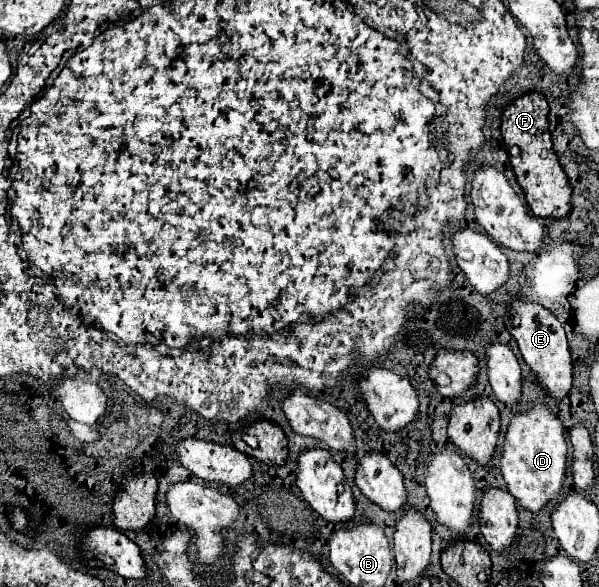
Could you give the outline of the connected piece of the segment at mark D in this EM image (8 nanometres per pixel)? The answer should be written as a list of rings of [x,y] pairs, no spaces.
[[[541,401],[529,405],[511,419],[501,453],[501,471],[507,491],[521,507],[539,515],[547,503],[561,497],[567,475],[567,451],[563,423]]]

